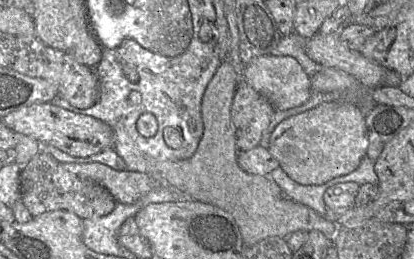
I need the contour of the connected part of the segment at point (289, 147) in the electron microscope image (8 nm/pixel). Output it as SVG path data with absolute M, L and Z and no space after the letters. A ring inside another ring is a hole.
M332 100L280 122L270 135L268 150L295 182L321 185L354 171L368 145L365 113L354 104Z

